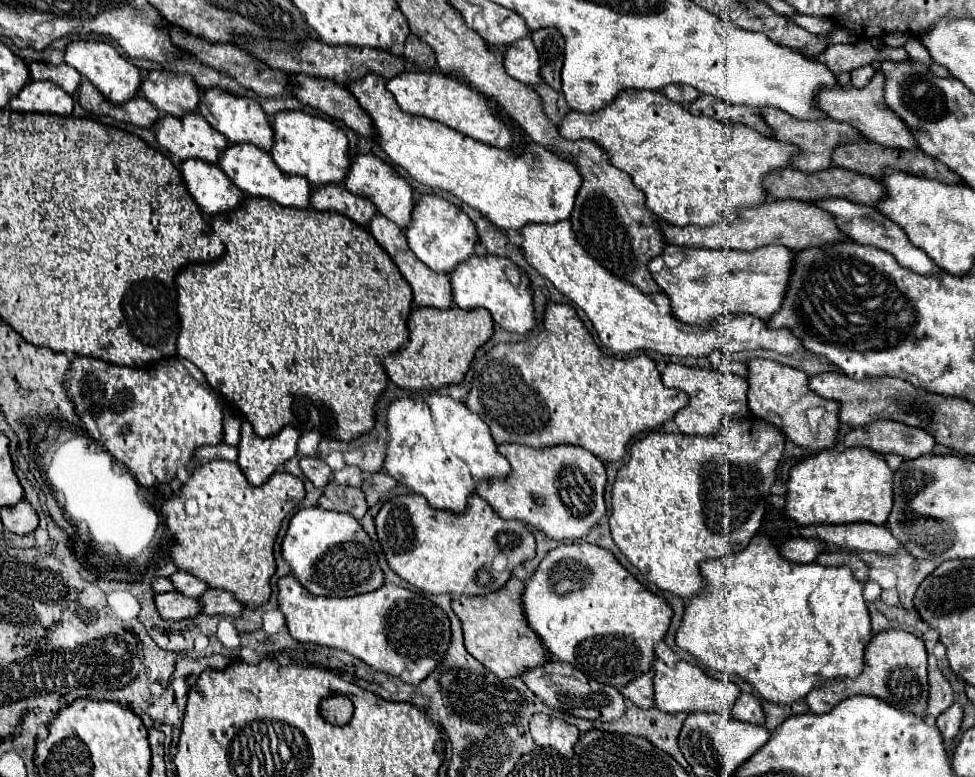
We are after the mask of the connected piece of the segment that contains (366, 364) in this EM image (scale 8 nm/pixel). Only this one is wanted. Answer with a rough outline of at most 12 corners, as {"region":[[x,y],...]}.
{"region":[[262,197],[178,277],[178,355],[272,437],[376,423],[412,287]]}

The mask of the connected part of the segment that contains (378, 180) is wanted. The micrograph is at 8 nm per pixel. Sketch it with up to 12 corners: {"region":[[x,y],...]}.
{"region":[[356,155],[346,189],[406,231],[412,187],[376,155]]}

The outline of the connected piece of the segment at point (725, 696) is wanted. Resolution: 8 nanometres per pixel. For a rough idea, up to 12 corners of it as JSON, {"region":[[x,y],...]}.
{"region":[[652,661],[662,713],[724,711],[738,697],[730,679],[700,667]]}

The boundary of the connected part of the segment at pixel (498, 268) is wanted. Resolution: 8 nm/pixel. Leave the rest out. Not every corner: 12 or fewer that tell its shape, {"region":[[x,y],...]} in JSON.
{"region":[[474,255],[450,273],[460,309],[484,307],[512,333],[536,327],[528,275],[510,259]]}

